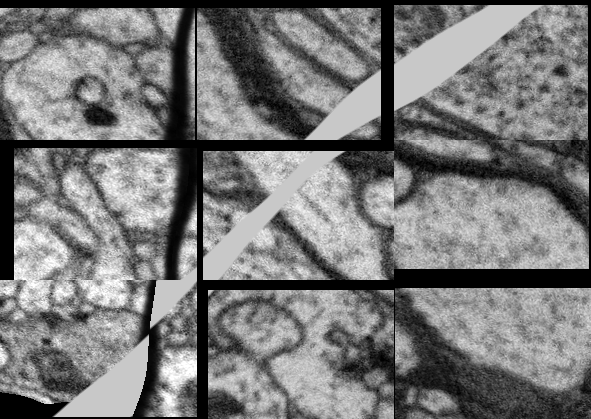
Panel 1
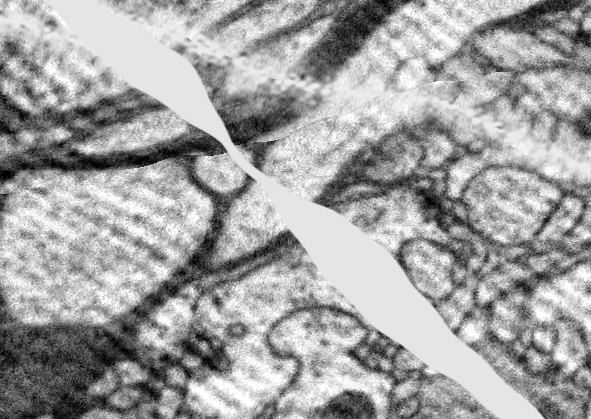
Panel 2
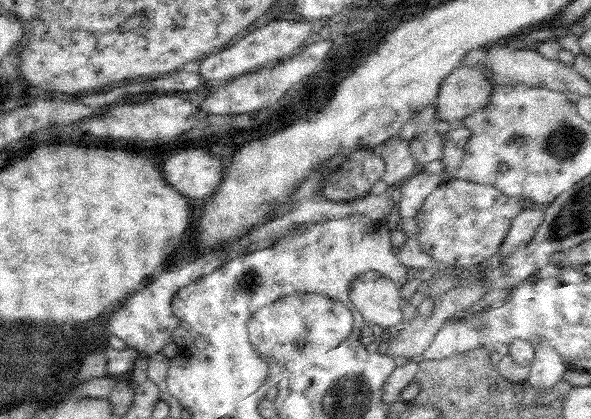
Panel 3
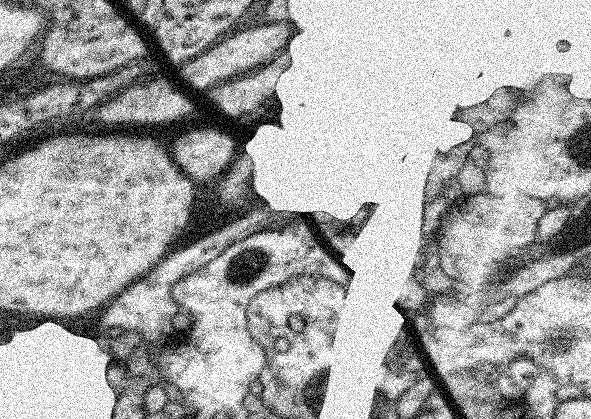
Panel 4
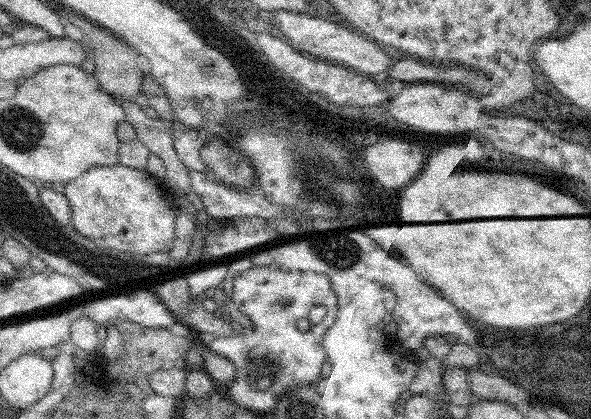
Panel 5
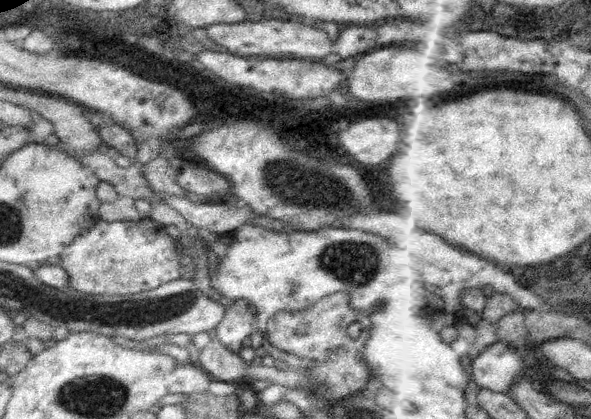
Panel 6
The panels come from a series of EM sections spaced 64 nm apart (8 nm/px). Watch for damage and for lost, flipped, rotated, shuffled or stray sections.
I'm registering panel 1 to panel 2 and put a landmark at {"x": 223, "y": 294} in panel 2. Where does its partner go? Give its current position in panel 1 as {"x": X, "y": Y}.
{"x": 360, "y": 307}

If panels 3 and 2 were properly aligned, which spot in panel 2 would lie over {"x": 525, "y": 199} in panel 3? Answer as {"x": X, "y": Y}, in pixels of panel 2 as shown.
{"x": 566, "y": 181}

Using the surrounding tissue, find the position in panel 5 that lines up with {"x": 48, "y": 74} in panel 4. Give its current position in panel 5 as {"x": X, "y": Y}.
{"x": 536, "y": 109}

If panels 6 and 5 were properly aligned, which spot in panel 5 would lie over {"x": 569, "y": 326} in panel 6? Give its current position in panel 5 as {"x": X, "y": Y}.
{"x": 515, "y": 397}

